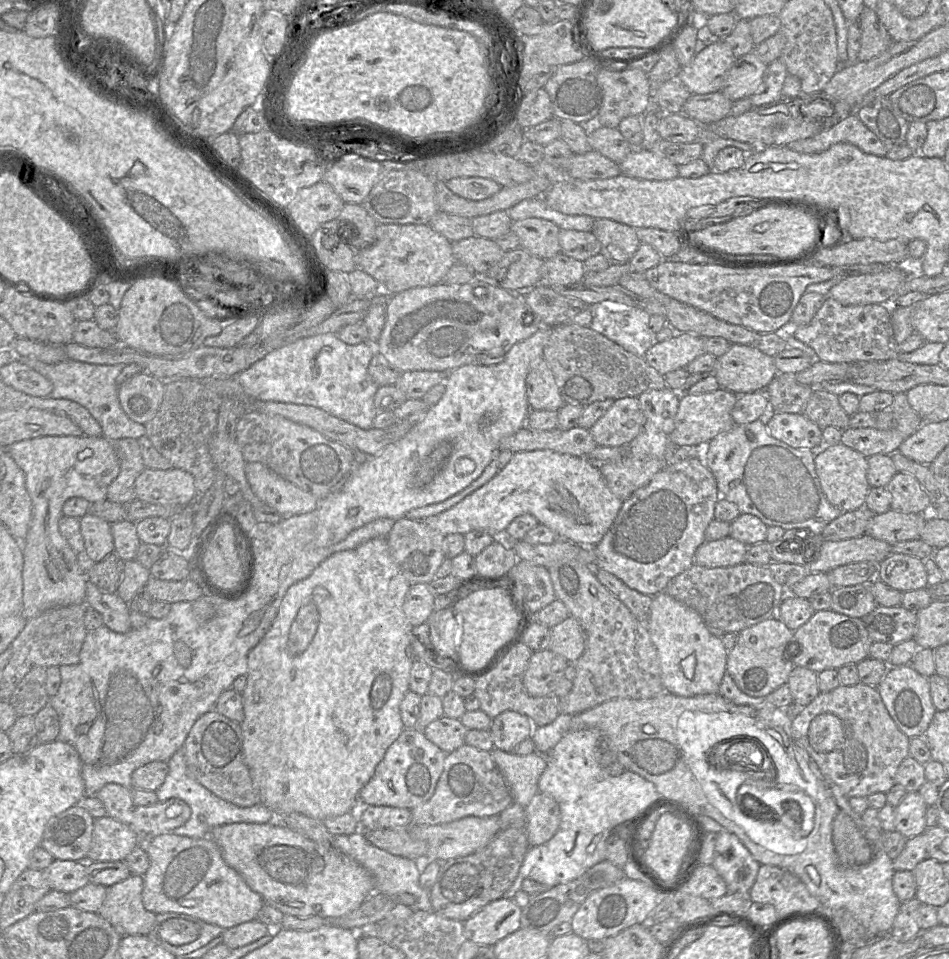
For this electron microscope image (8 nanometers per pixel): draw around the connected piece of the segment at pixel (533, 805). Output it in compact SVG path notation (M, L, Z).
M536 793L525 807L527 839L530 847L548 842L560 825L558 803L549 795Z

